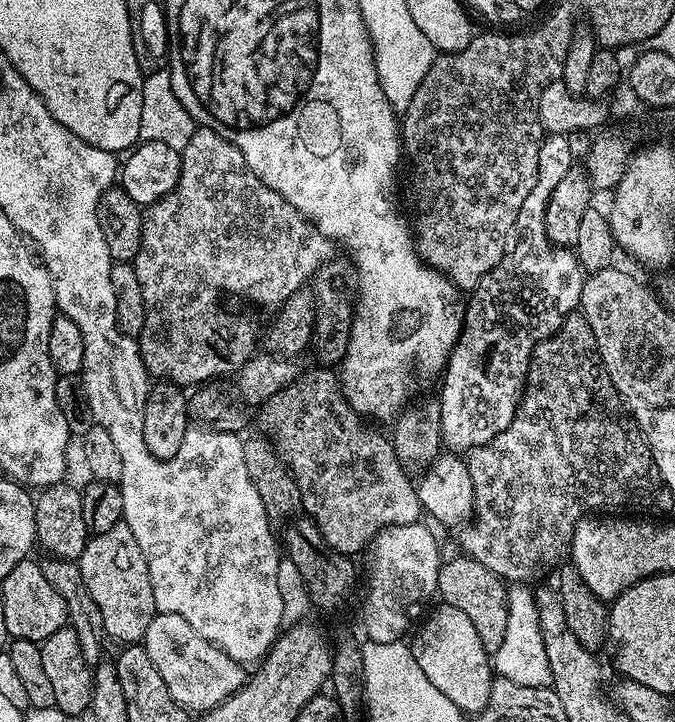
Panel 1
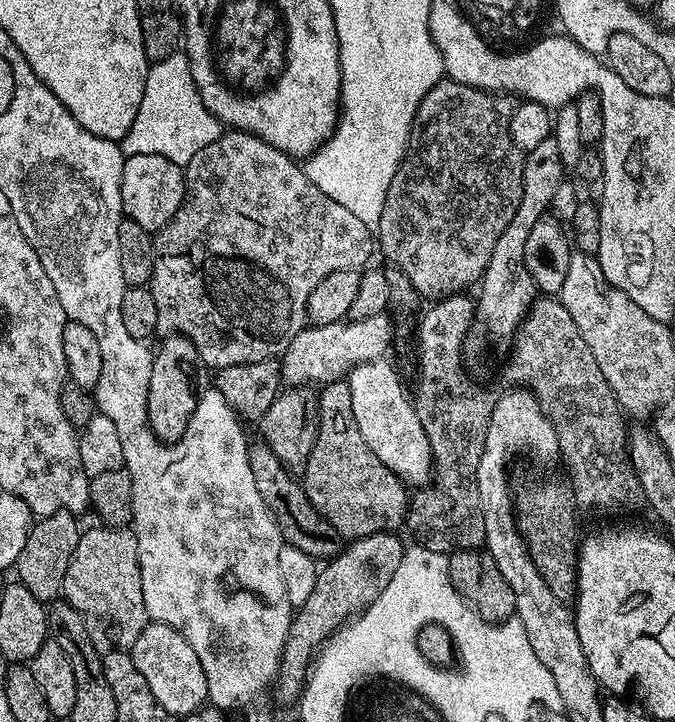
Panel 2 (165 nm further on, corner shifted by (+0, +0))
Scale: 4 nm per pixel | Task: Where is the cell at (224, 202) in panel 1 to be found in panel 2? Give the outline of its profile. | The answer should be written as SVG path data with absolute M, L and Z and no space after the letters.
M228 130L220 135L218 139L211 142L208 146L198 150L198 154L194 154L194 158L186 165L184 173L184 201L178 210L178 214L174 214L174 218L170 218L170 222L165 228L161 228L154 236L154 270L152 271L152 278L150 287L154 294L154 302L158 305L158 329L164 334L175 334L178 336L185 336L190 338L190 342L194 342L194 346L198 350L198 354L202 358L202 362L209 369L219 370L226 366L238 366L239 364L249 364L250 362L262 362L263 360L270 360L279 357L290 346L293 338L299 331L309 323L307 314L307 303L310 301L310 294L314 291L314 286L318 286L318 282L322 282L322 278L326 278L330 274L334 274L334 270L355 270L355 268L363 269L369 263L368 259L372 256L372 248L374 252L374 232L367 224L356 217L355 214L350 214L350 210L346 210L346 206L334 202L334 198L326 198L326 194L322 194L322 190L318 190L318 186L314 186L314 182L310 182L310 178L305 174L303 167L293 157L289 156L287 152L279 152L273 146L268 144L262 138L258 138L253 132L242 132L239 130Z

